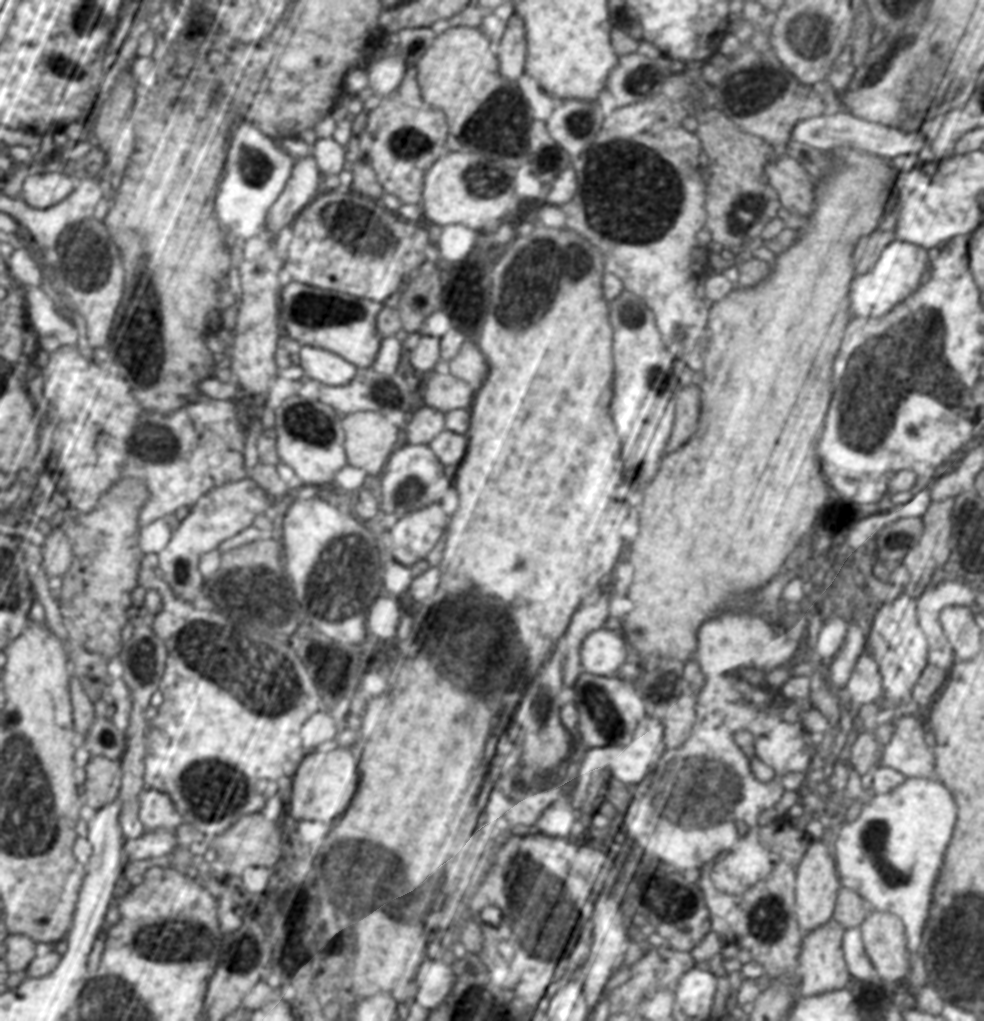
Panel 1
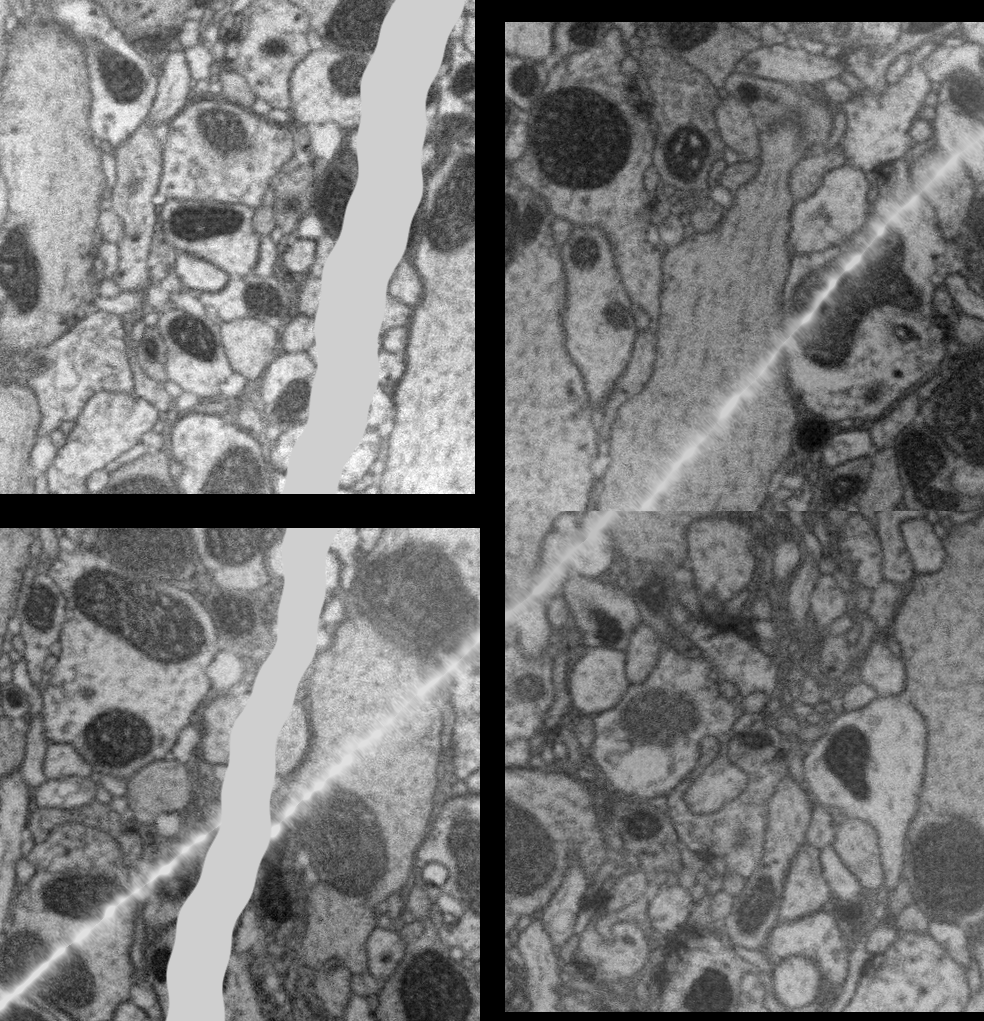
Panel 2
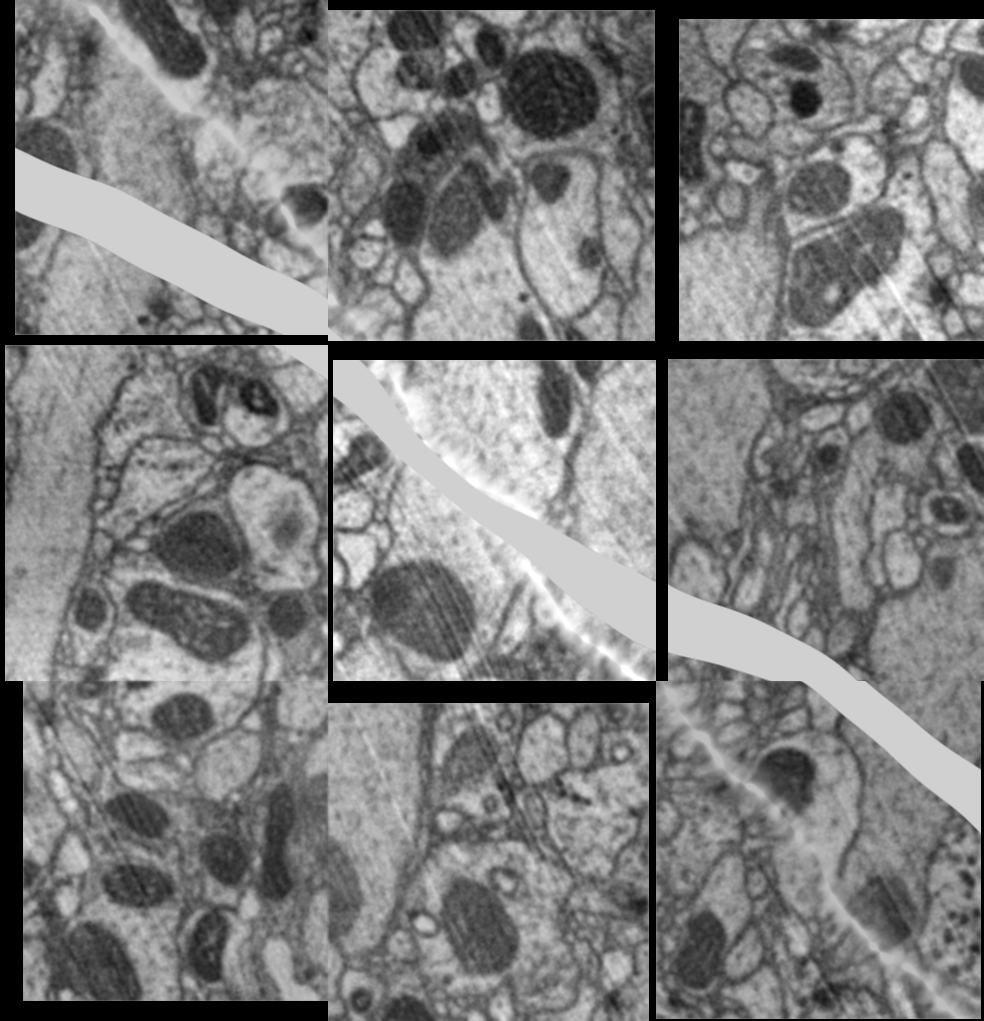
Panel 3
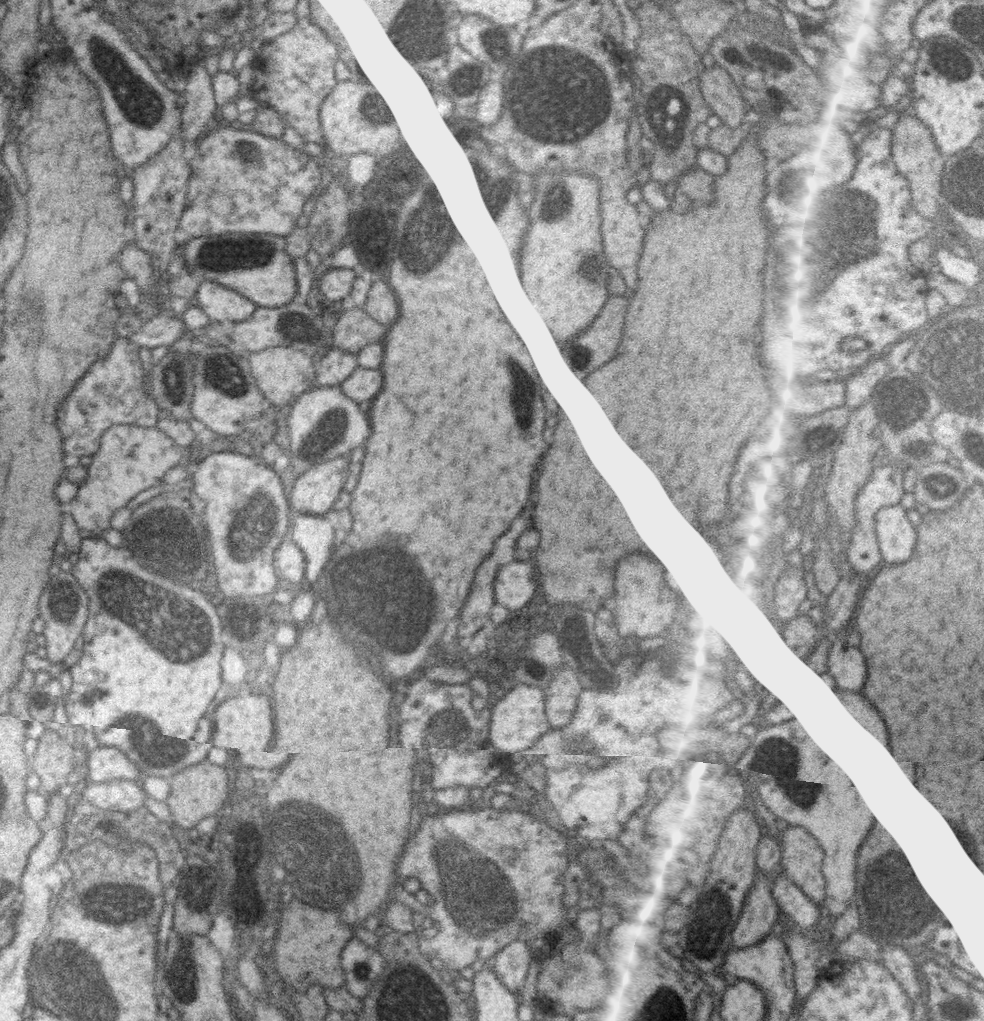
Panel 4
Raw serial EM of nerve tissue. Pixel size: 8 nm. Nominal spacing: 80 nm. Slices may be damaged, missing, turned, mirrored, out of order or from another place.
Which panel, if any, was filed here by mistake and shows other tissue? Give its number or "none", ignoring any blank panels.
none

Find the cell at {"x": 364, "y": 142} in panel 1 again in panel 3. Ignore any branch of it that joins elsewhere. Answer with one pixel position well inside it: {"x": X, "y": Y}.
{"x": 329, "y": 35}

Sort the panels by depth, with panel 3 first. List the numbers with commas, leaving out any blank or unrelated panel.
3, 4, 2, 1

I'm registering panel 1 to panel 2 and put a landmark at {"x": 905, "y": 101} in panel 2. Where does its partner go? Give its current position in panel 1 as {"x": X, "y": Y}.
{"x": 972, "y": 180}

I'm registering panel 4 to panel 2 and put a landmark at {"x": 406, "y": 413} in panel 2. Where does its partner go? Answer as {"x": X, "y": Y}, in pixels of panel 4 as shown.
{"x": 381, "y": 429}

